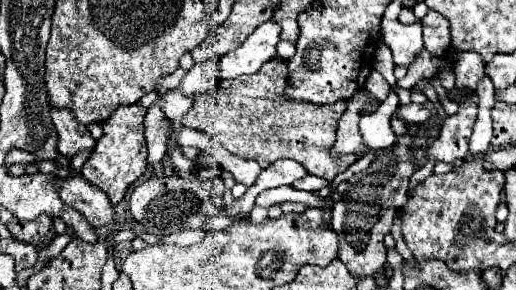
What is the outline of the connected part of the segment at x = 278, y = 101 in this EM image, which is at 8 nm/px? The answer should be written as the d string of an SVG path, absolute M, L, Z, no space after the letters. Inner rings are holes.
M273 56L261 66L259 72L239 76L235 80L221 80L217 88L193 96L193 106L187 110L181 122L187 128L209 134L231 154L237 154L245 160L255 160L261 168L267 168L275 160L289 158L305 166L309 174L331 182L337 174L347 172L353 162L369 152L369 148L361 146L361 150L355 154L331 156L337 118L345 112L345 102L321 106L305 100L293 100L285 94L287 80L287 64L279 56Z

